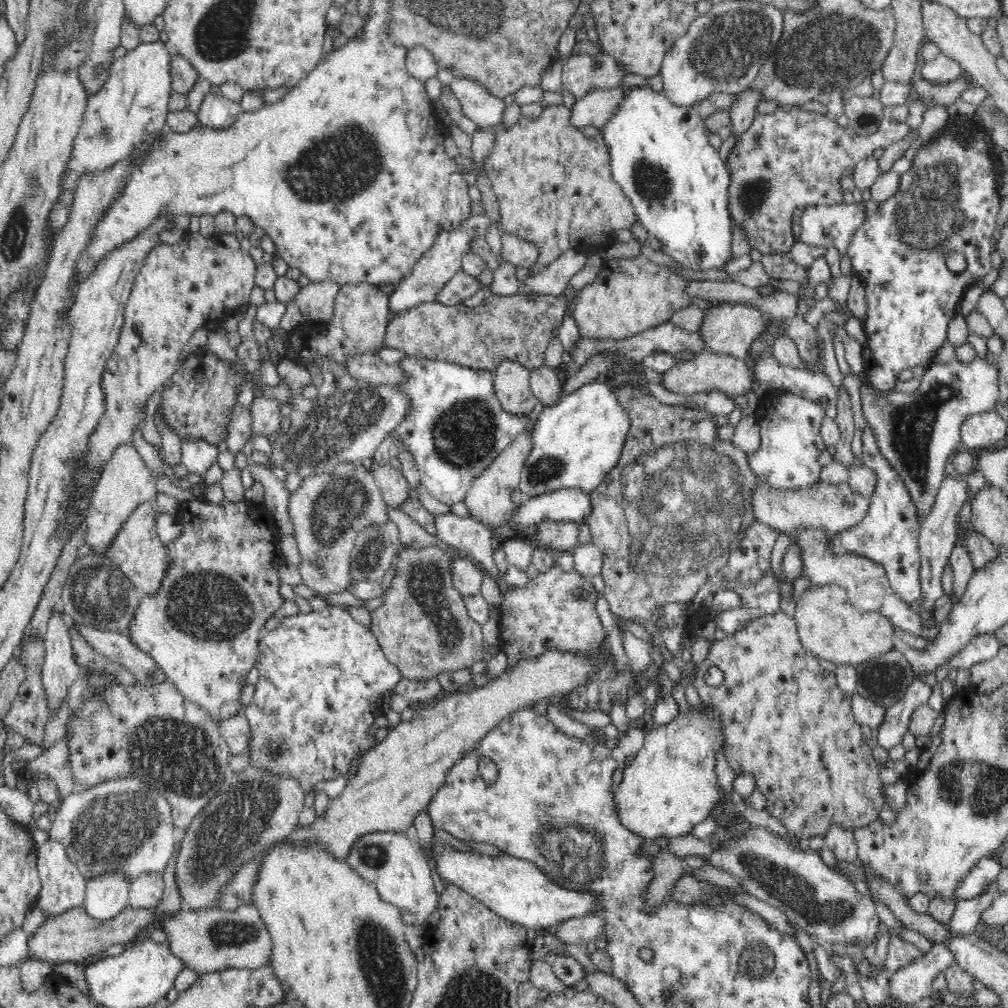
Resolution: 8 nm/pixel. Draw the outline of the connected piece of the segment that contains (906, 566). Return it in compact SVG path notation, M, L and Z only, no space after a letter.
M867 421L862 430L863 442L862 460L864 465L877 475L874 492L868 498L869 509L864 520L854 528L828 538L828 549L836 556L860 555L880 563L886 571L890 587L907 603L918 601L921 596L921 554L919 553L918 534L920 520L916 516L915 502L898 472L887 462L877 446L875 431L868 426Z

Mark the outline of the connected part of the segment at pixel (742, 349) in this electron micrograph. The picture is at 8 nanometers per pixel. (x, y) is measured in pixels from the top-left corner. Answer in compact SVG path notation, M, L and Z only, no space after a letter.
M721 303L713 304L705 311L702 324L698 330L701 340L705 342L705 349L716 355L728 355L739 359L750 358L750 346L752 341L760 338L766 330L770 318L756 307L748 307L744 304Z

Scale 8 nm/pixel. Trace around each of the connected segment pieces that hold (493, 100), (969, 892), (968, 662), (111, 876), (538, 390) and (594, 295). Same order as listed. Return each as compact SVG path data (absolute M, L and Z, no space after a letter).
M456 77L449 87L461 102L463 114L473 120L477 127L494 126L501 122L507 109L503 99L486 91L478 81Z
M990 856L981 858L971 872L956 888L954 900L963 901L976 898L987 891L1000 872L1000 864Z
M994 633L979 634L972 638L959 653L952 656L949 664L957 669L971 668L975 664L994 658L1000 649L1000 643Z
M108 871L88 880L82 902L84 911L100 924L115 917L129 905L129 885L118 871Z
M542 364L531 369L529 385L538 402L538 409L554 406L562 398L563 385L557 368Z
M642 255L604 260L596 280L578 292L573 318L578 324L580 335L586 339L630 339L670 321L677 310L692 305L694 296L685 291L691 282L678 272L658 266Z

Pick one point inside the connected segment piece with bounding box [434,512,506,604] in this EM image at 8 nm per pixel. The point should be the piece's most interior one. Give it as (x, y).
(470, 536)

